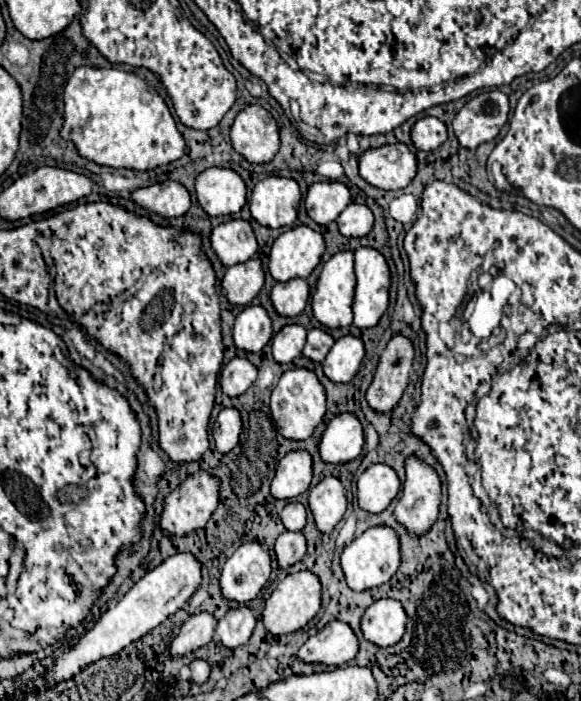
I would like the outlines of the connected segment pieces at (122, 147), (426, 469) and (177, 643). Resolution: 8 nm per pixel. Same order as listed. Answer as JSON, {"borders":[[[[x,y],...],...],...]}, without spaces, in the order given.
{"borders":[[[[79,67],[65,85],[63,125],[59,135],[77,147],[87,161],[113,169],[151,171],[185,153],[185,141],[175,127],[165,101],[149,85],[123,69]]],[[[415,457],[405,461],[405,469],[407,479],[403,483],[403,493],[395,505],[395,519],[413,537],[421,537],[437,521],[441,481],[429,465]]],[[[209,613],[191,615],[173,637],[173,643],[169,643],[169,655],[183,657],[207,645],[215,635],[215,623],[217,621]]]]}

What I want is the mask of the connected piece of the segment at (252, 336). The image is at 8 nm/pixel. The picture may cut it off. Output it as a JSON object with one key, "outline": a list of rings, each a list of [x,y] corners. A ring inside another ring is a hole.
{"outline":[[[259,305],[245,307],[233,325],[233,341],[239,351],[259,353],[271,341],[271,319]]]}

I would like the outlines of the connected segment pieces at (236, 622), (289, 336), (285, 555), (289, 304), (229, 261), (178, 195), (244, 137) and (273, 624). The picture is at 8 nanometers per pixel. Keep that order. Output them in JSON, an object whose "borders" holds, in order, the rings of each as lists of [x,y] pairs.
{"borders":[[[[239,605],[235,609],[229,609],[223,619],[217,623],[217,637],[227,649],[235,649],[239,645],[245,645],[251,637],[251,631],[255,627],[257,619],[253,611],[247,605]]],[[[287,325],[283,327],[271,341],[273,359],[281,365],[291,363],[297,355],[301,355],[301,349],[305,345],[307,331],[301,325]]],[[[285,531],[275,541],[275,555],[281,569],[299,563],[305,555],[305,537],[301,531]]],[[[291,279],[287,283],[275,283],[271,291],[271,303],[281,317],[297,317],[309,299],[309,285],[305,279]]],[[[233,219],[211,231],[211,249],[223,267],[233,267],[257,253],[257,241],[247,221]]],[[[177,181],[137,189],[131,193],[131,199],[141,209],[147,209],[163,219],[183,217],[191,207],[191,197],[187,189]]],[[[245,107],[231,125],[231,145],[251,165],[269,163],[279,151],[275,119],[261,107]]],[[[297,571],[279,581],[271,597],[265,601],[263,623],[271,635],[287,635],[303,629],[321,607],[321,583],[311,571]]]]}

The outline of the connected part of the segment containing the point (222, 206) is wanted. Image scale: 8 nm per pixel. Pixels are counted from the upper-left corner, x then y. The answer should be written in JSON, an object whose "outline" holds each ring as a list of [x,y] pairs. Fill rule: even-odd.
{"outline":[[[223,167],[205,169],[195,181],[197,201],[209,217],[239,213],[247,201],[245,189],[243,179],[235,171]]]}

